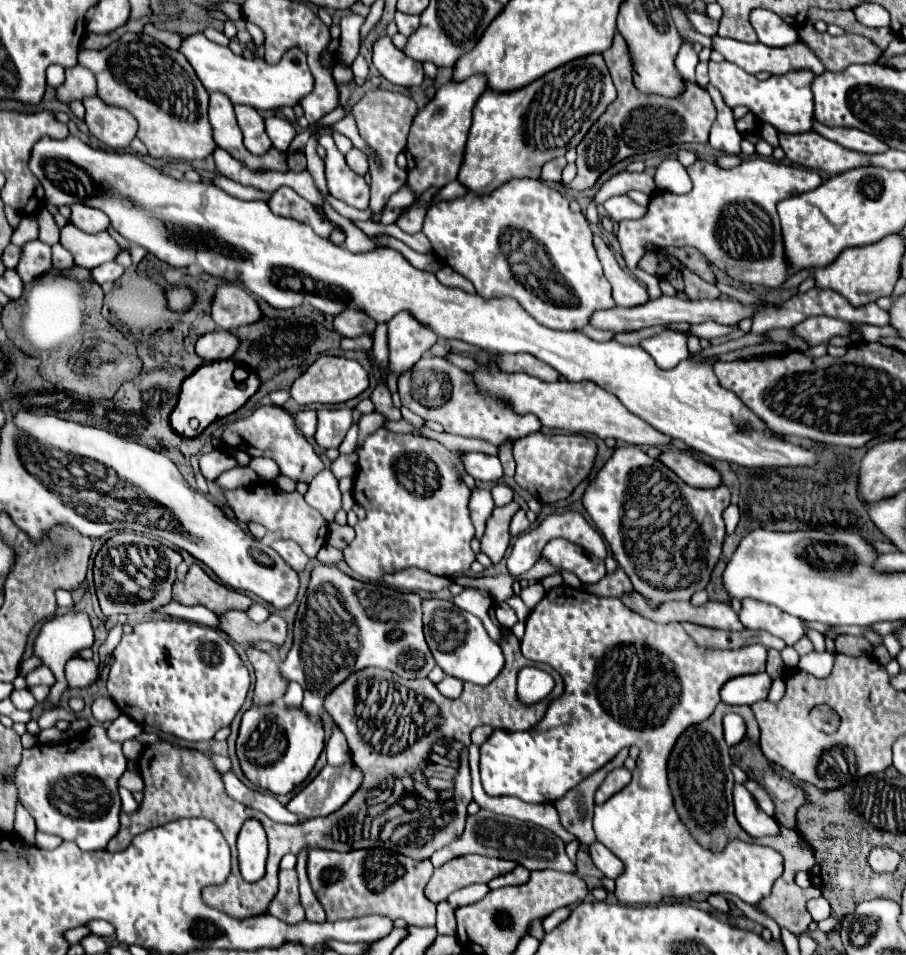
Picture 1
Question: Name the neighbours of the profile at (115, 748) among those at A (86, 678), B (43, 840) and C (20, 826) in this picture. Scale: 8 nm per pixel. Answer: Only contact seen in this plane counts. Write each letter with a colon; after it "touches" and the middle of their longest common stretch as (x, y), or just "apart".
A: apart
B: touches (51, 834)
C: touches (29, 813)

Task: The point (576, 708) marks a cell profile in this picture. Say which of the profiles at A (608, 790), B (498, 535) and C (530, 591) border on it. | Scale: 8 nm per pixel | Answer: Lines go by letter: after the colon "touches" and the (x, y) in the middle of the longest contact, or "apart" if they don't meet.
A: touches (618, 791)
B: apart
C: touches (539, 600)

